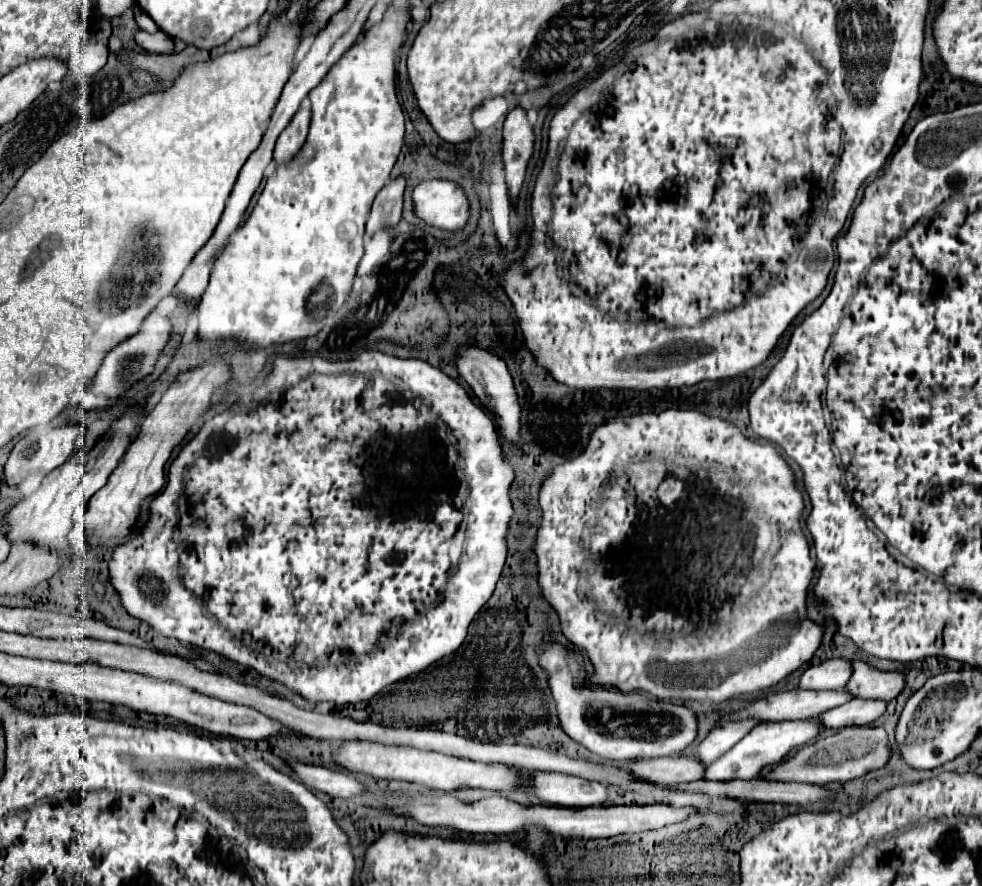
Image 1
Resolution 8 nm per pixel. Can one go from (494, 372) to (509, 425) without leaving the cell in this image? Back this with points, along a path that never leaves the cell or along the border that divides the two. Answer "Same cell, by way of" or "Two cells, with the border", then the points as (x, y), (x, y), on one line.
Same cell, by way of (503, 399)

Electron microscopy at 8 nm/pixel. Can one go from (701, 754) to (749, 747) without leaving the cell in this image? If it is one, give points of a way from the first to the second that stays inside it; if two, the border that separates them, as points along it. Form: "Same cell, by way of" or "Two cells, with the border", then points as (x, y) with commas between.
Two cells, with the border (707, 765), (713, 764), (714, 760), (729, 753), (738, 742), (742, 741), (742, 738), (746, 737), (746, 734), (749, 734), (756, 726), (763, 723)

